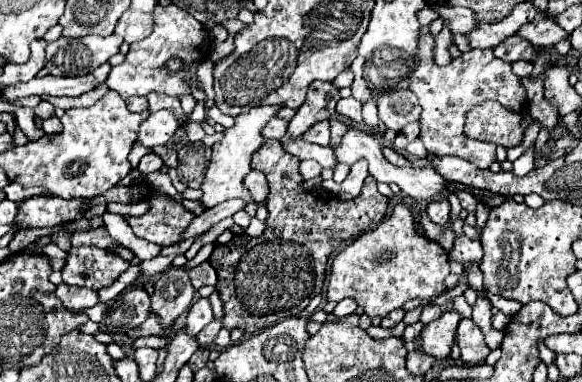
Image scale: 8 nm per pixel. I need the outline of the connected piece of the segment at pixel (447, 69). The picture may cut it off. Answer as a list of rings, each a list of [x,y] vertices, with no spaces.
[[[421,36],[419,38],[419,66],[409,78],[409,90],[419,98],[419,106],[423,108],[421,112],[421,134],[419,138],[423,140],[425,148],[429,154],[435,156],[459,156],[469,162],[473,162],[477,168],[487,170],[495,162],[495,150],[493,144],[487,142],[477,142],[471,140],[463,134],[463,124],[467,112],[483,102],[483,100],[497,100],[509,110],[525,110],[527,106],[527,94],[525,88],[519,84],[519,78],[513,74],[511,64],[503,62],[493,56],[493,50],[467,50],[463,52],[461,58],[453,60],[447,66],[437,66],[433,62],[433,36]]]

